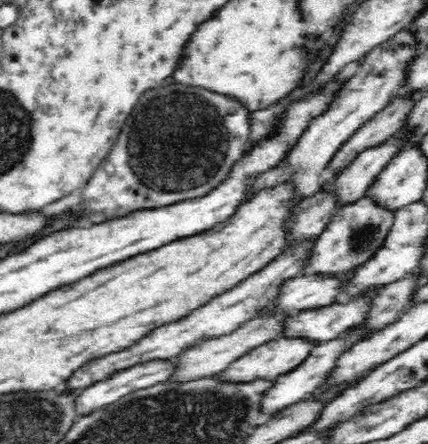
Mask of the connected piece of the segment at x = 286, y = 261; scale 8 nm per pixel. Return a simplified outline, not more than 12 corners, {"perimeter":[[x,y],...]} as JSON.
{"perimeter":[[313,240],[128,348],[86,361],[65,380],[79,392],[115,372],[172,360],[234,332],[303,275]]}

